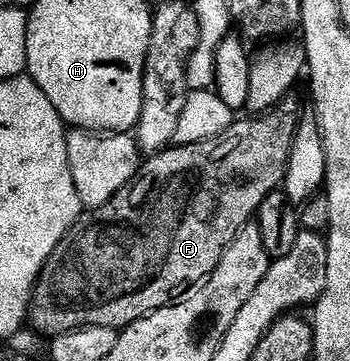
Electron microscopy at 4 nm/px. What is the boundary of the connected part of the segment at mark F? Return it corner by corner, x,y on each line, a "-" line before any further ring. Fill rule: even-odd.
294,96
283,98
275,109
267,110
266,113
257,116
246,116
243,122
242,119
235,120
218,138
187,146
171,145
169,148
161,150
159,154
147,157
138,177
130,185
125,186
115,198
108,200
108,204
83,213
73,230
66,233
64,240
60,240
60,244
44,264
38,277
38,283
34,285
34,297
30,299
28,315
29,325
31,327
34,325
40,333
50,334
49,336
66,334
69,330
83,330
86,326
103,326
121,331
123,328
131,326
136,320
156,312
160,308
181,303
191,291
201,286
220,264
220,260
224,256
228,244
232,244
236,232
240,232
240,228
244,228
244,224
257,215
260,204
264,204
268,195
275,193
285,183
288,160
300,121
300,109
298,110
296,98

